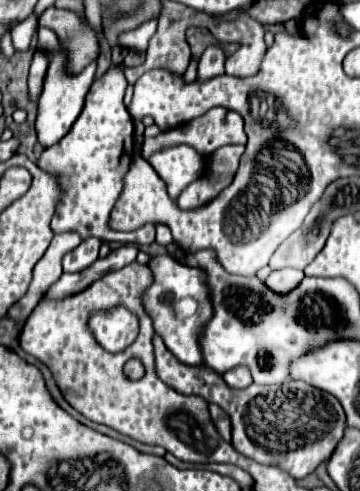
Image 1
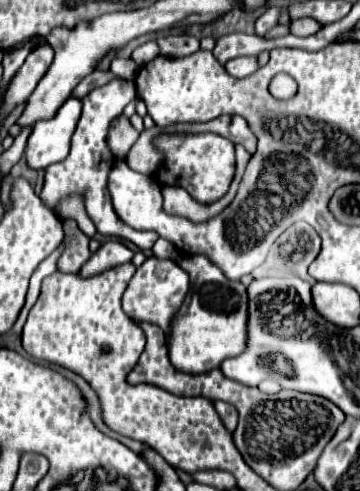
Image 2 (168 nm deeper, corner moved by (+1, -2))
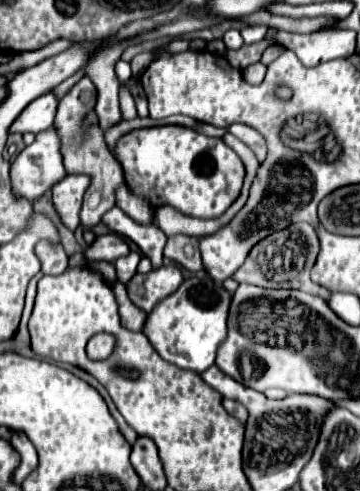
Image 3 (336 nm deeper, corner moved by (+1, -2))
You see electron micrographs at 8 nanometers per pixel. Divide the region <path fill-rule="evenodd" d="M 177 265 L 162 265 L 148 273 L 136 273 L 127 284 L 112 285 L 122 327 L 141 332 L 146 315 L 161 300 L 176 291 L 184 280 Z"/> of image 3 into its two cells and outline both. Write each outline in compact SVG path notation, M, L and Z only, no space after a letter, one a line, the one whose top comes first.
M162 265L148 273L136 273L126 284L129 300L149 314L161 300L176 291L184 280L177 265Z
M117 281L112 285L112 288L117 301L122 327L129 329L129 331L141 332L147 313L129 300L126 284Z

